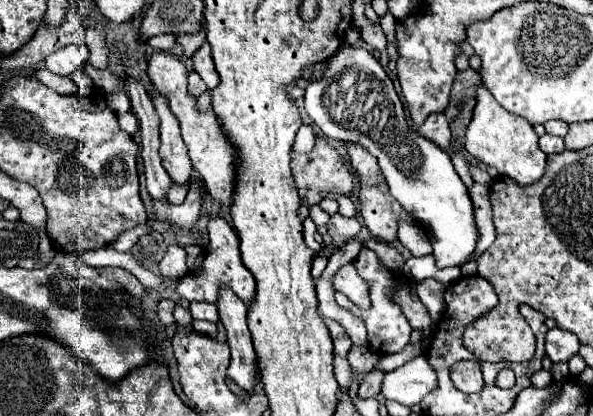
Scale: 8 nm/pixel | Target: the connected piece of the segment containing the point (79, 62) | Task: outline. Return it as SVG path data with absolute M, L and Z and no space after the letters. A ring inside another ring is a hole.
M67 45L51 53L45 61L45 67L57 75L71 75L73 71L87 65L89 51L85 45Z

